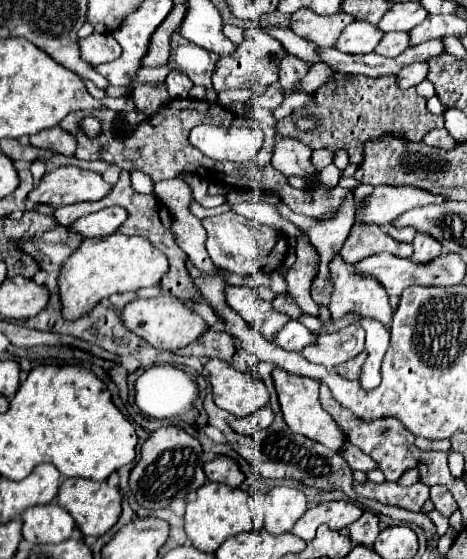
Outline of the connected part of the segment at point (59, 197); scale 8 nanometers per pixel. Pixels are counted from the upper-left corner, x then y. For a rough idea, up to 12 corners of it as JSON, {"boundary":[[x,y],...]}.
{"boundary":[[75,166],[47,172],[29,192],[33,206],[101,200],[99,174]]}

